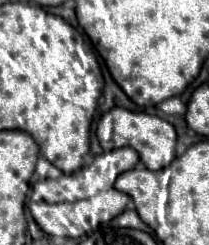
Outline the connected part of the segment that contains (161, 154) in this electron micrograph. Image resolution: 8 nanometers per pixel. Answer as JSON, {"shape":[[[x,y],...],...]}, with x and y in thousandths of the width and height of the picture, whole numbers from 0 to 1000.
{"shape":[[[541,437],[483,473],[459,551],[493,616],[531,616],[569,600],[636,600],[665,624],[694,682],[722,698],[799,682],[828,657],[828,641],[842,641],[847,543],[837,518],[751,469],[713,469],[684,453],[656,461],[656,453],[617,453],[589,437]]]}

